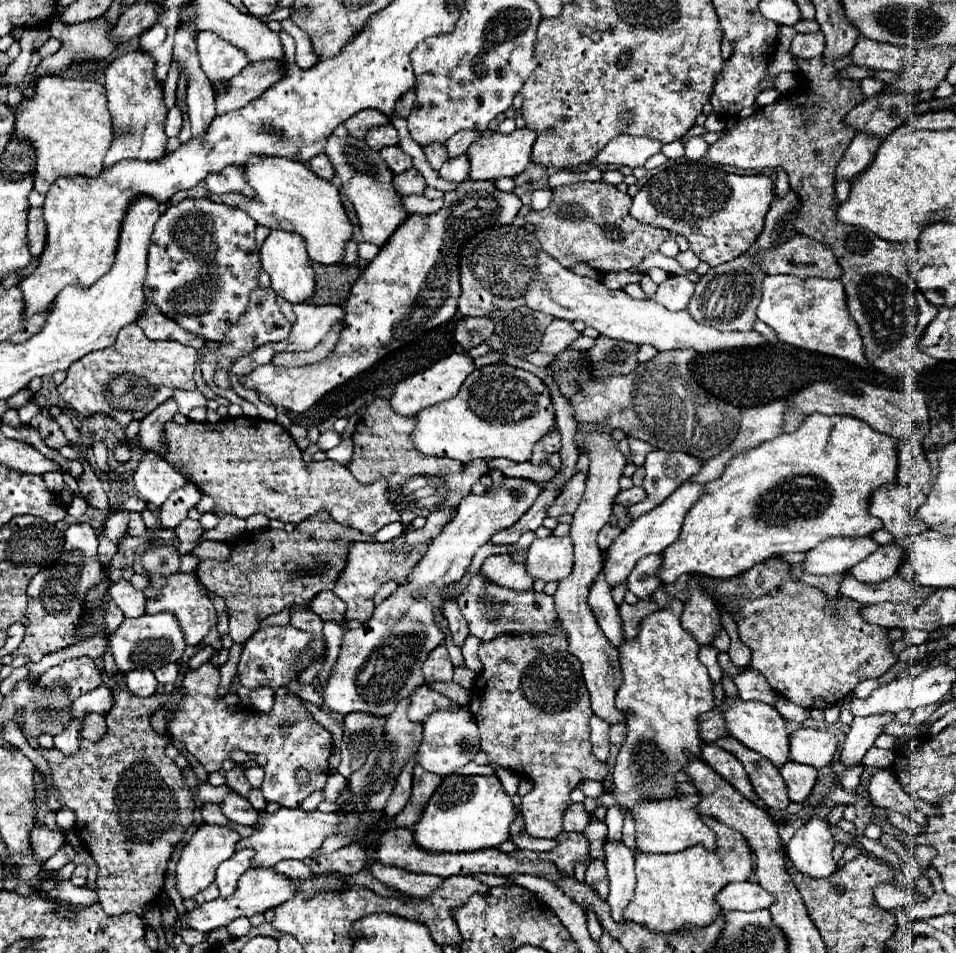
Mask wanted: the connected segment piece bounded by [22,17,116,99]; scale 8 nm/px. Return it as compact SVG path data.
M54 17L52 23L50 23L50 35L60 39L62 41L62 49L56 51L52 57L48 59L42 59L42 63L36 67L36 71L32 73L32 79L30 83L26 85L26 89L22 91L22 97L28 99L32 93L34 93L34 81L42 75L58 75L62 71L66 71L72 63L84 63L84 61L92 61L92 63L98 63L102 59L106 59L114 49L116 45L108 39L108 33L112 31L114 25L108 25L106 23L106 17L100 17L96 21L88 21L88 23L64 23L60 17Z

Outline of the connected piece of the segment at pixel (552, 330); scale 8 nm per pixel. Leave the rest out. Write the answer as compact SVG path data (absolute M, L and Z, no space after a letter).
M552 321L544 333L544 341L540 351L544 353L562 353L572 341L578 339L578 331L572 327L570 321Z

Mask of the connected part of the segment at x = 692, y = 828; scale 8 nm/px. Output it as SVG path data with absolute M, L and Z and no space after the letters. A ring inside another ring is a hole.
M680 795L662 801L642 801L632 811L636 821L638 849L642 853L678 853L692 845L704 845L708 851L716 851L716 835L704 825L696 806L700 803L698 795Z

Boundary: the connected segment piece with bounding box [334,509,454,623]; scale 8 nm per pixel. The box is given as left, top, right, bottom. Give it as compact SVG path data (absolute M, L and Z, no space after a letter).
M444 509L444 511L436 511L428 517L426 525L422 529L406 529L400 537L396 537L394 541L388 543L352 543L350 545L350 553L348 553L348 563L346 569L340 573L334 593L346 603L346 619L356 619L360 623L368 621L372 617L374 611L374 593L390 579L402 583L406 579L406 575L412 571L412 567L422 559L424 551L426 551L426 543L430 541L430 537L438 535L438 531L452 519L454 509Z

